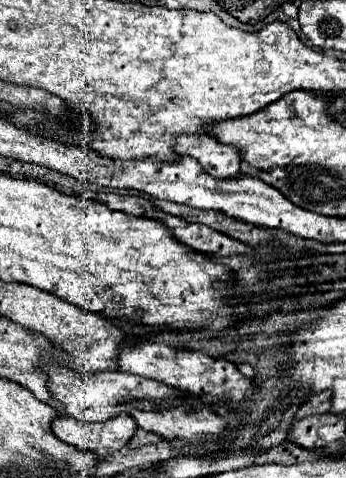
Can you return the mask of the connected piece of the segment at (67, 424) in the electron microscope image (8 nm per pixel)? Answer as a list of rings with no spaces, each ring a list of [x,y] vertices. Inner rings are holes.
[[[118,414],[106,422],[86,424],[72,416],[58,416],[52,422],[52,432],[62,442],[88,450],[98,458],[120,450],[134,434],[138,424],[130,414]]]

